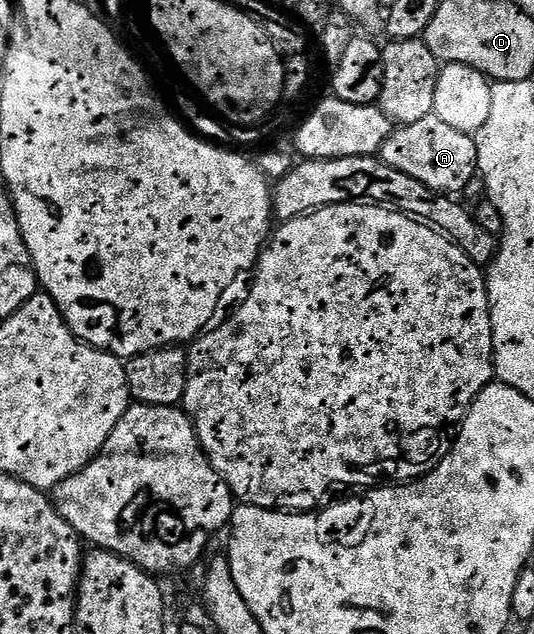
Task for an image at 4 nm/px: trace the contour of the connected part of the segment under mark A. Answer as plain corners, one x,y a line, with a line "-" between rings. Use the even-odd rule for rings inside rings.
436,114
424,117
424,121
416,121
407,127
399,126
384,141
380,152
383,163
392,169
428,185
428,189
441,191
451,197
465,192
466,186
475,182
478,175
478,154
474,136
460,133
460,129
452,129
445,121
440,121

